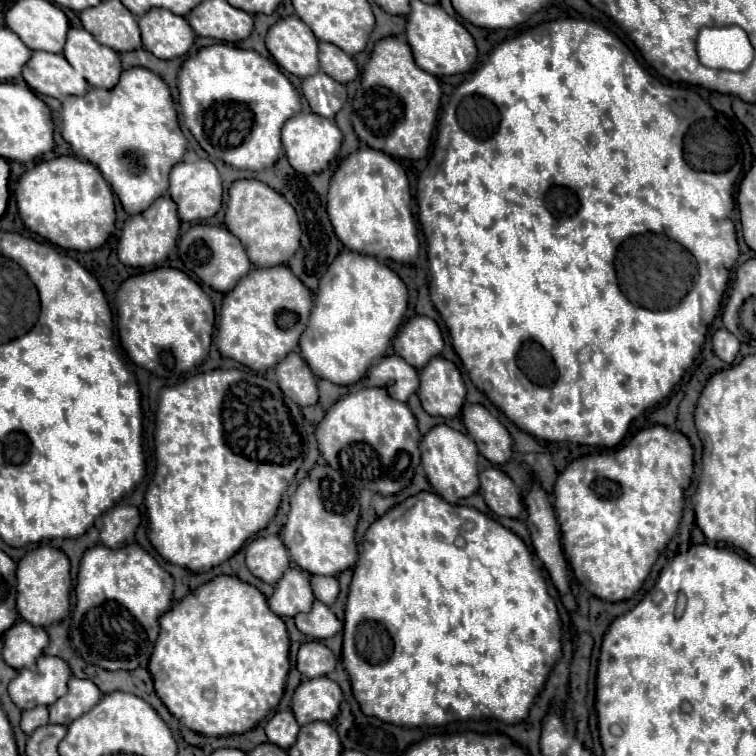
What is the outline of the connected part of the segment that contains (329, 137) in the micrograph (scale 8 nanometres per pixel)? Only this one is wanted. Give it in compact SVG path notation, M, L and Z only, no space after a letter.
M300 112L284 122L282 126L282 144L290 166L300 174L314 174L328 168L330 160L336 156L342 144L342 132L334 120L316 116L314 112Z

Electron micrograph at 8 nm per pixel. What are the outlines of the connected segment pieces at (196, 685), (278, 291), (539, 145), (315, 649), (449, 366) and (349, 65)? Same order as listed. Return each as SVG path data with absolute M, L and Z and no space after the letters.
M222 574L198 586L182 598L178 606L164 612L148 670L154 678L154 688L160 700L180 724L204 736L242 734L254 728L272 708L278 706L290 670L288 648L290 640L286 624L268 608L266 596L252 584Z
M288 266L276 268L252 268L240 284L224 294L218 322L216 344L222 356L252 368L266 370L276 366L284 356L298 348L298 340L308 324L312 308L312 292L292 276Z
M564 18L538 24L494 48L488 62L454 90L444 108L438 121L436 146L430 162L418 178L416 194L420 208L418 220L428 238L432 302L446 322L452 346L476 388L482 390L518 428L536 438L588 446L616 446L636 416L672 394L674 386L694 364L708 328L719 313L722 294L740 256L730 216L734 206L732 186L740 172L742 154L732 148L728 120L718 112L714 114L696 92L674 84L660 84L646 74L638 66L634 54L606 28L588 20Z
M310 640L300 646L296 666L308 678L316 678L316 676L330 674L336 666L336 660L334 660L334 654L328 646L324 646L318 640Z
M436 356L420 370L420 388L418 398L424 410L432 416L454 418L464 406L466 388L462 374L454 362Z
M320 42L320 66L336 82L350 82L358 76L358 68L352 56L330 42Z

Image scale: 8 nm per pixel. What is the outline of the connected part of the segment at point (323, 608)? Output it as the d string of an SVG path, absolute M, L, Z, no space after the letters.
M314 600L308 612L300 612L300 616L296 616L296 628L302 634L314 638L330 638L342 630L342 622L334 616L334 612L326 604Z

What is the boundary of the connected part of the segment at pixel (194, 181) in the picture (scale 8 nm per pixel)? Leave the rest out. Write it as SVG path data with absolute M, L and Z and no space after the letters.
M198 158L194 162L182 160L170 172L170 196L178 206L180 220L206 220L214 216L222 206L222 178L210 160Z

